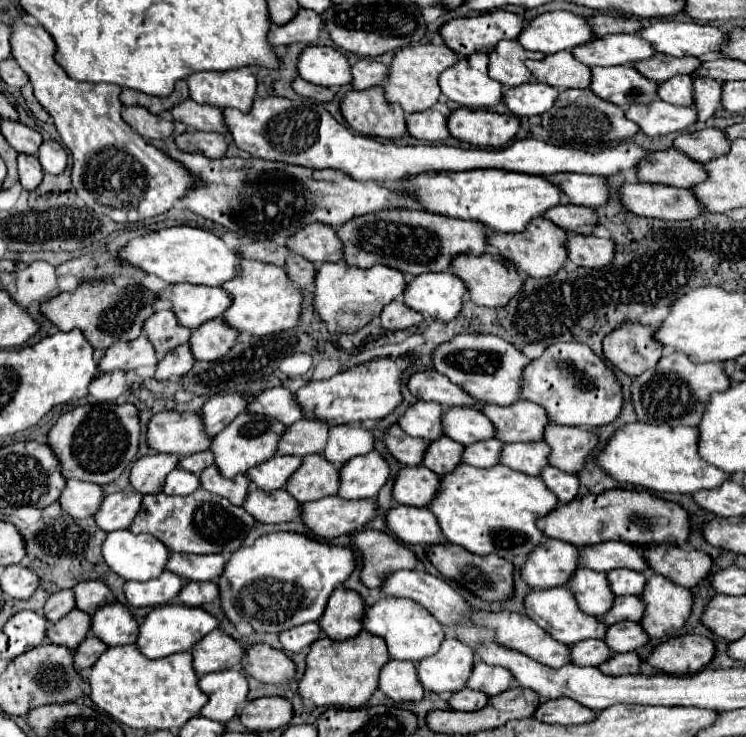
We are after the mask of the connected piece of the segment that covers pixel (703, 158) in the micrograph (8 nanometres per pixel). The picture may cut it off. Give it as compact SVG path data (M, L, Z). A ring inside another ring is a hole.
M702 129L694 133L684 133L674 139L674 147L688 155L696 163L706 163L728 149L726 135L718 129Z

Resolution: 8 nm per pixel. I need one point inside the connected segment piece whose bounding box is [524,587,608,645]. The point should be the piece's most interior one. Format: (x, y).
(557, 610)

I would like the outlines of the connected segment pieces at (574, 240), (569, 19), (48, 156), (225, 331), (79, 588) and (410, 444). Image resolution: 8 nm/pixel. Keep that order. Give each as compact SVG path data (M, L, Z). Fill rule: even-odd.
M568 233L564 247L566 247L568 259L574 265L590 267L590 269L608 265L610 257L614 253L614 243L610 239L600 239L600 237L592 237L592 235Z
M570 11L542 13L534 21L524 25L518 41L528 51L540 51L552 55L564 49L574 49L578 45L594 39L592 27L586 17L574 15Z
M50 139L50 141L44 141L40 145L40 149L38 149L38 161L42 163L42 167L44 167L46 173L60 175L66 169L66 165L68 165L68 155L66 155L64 147L58 141Z
M220 317L202 323L190 335L190 349L196 361L214 361L224 357L234 345L238 331L230 329Z
M100 579L78 583L74 587L74 593L76 593L76 607L90 613L90 615L96 609L100 609L102 605L110 605L116 601L110 587L104 585L104 581L100 581Z
M392 425L384 437L386 447L402 465L422 465L428 443L420 437L410 437L402 427Z

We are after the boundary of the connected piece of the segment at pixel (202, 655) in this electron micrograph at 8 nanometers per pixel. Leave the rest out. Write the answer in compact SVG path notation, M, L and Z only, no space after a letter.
M216 629L214 633L208 633L198 643L198 647L192 649L192 655L196 673L204 675L210 671L240 669L242 657L246 655L246 647L222 629Z

